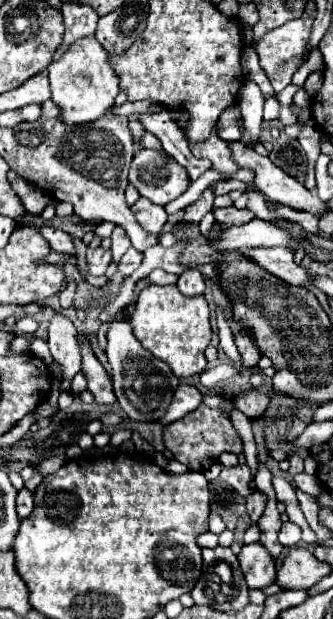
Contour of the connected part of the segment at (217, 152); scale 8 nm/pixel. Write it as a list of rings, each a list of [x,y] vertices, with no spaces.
[[[210,135],[206,141],[198,141],[190,145],[194,157],[198,159],[210,159],[214,165],[214,171],[220,173],[234,173],[238,171],[238,165],[232,161],[232,151],[226,141],[222,141],[218,135]]]

